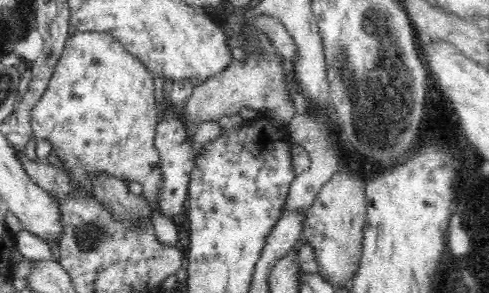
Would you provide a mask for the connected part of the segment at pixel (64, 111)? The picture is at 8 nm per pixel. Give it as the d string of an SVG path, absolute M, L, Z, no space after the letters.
M76 31L69 36L68 42L66 43L66 48L54 67L54 73L50 79L50 83L46 88L44 95L38 100L38 103L34 105L32 113L30 113L30 122L32 122L32 129L34 130L34 135L36 138L44 138L46 141L50 142L52 155L59 159L59 165L54 165L50 162L42 164L39 161L34 161L26 156L26 153L20 157L22 159L21 166L24 168L25 172L29 175L29 178L36 184L39 185L49 196L56 197L59 201L66 201L74 195L83 195L83 197L94 197L94 184L92 184L92 178L90 175L110 175L119 181L130 182L138 181L143 185L144 197L148 199L150 207L155 209L155 197L157 196L157 189L159 188L159 183L161 182L161 177L159 177L159 155L154 147L154 134L155 134L155 123L158 123L156 118L156 101L154 100L154 78L152 72L144 66L142 60L138 56L126 51L124 45L110 34L110 32L104 31Z

